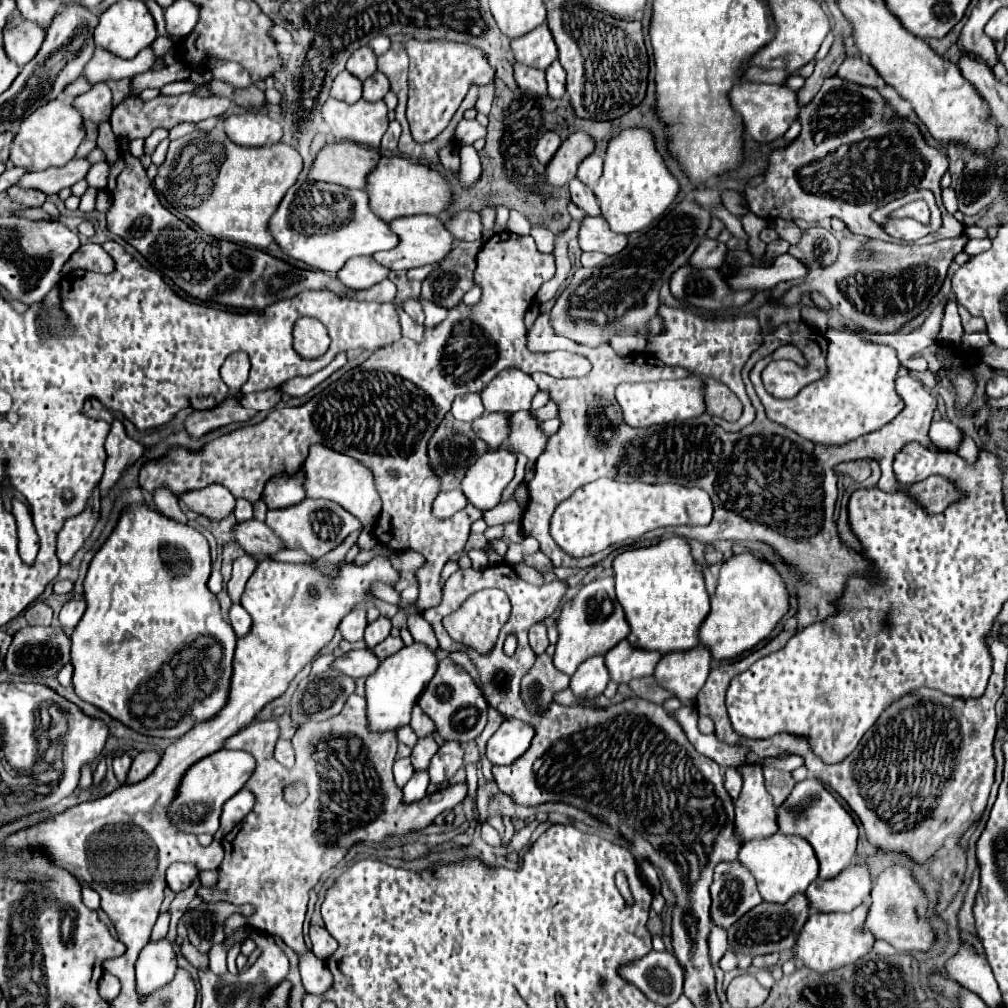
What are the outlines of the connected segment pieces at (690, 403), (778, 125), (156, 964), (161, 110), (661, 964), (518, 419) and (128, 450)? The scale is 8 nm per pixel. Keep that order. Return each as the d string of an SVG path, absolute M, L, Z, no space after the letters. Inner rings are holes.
M701 379L659 381L659 383L623 383L617 387L615 397L621 407L623 421L629 423L631 427L651 427L651 425L684 422L693 417L699 417L705 411Z
M743 81L731 89L729 99L731 99L733 109L743 117L749 137L757 143L771 143L775 139L781 139L785 135L785 131L789 129L791 121L795 121L799 115L797 93L791 91L787 85L779 87L779 85Z
M161 939L159 943L147 943L137 959L137 995L141 1001L165 987L177 971L175 949Z
M187 93L177 96L159 95L159 97L151 99L149 103L135 103L135 97L129 97L129 99L123 99L113 109L111 127L113 127L113 133L117 137L125 137L125 139L139 139L141 137L141 139L145 139L157 127L171 129L179 123L199 123L199 121L205 121L209 117L225 113L231 104L232 102L229 99L201 98L195 94Z
M651 951L647 957L623 965L621 977L663 1007L683 993L683 969L675 955L667 951Z
M531 409L511 415L509 447L513 447L515 453L527 455L527 459L533 463L543 453L547 441L549 441L549 435L541 431L539 421L533 417Z
M115 419L111 423L111 431L105 441L105 453L107 453L105 473L103 473L103 479L99 481L101 497L105 497L107 491L121 479L125 469L129 469L133 463L137 463L143 457L145 447L133 441L131 437L127 437L123 423Z

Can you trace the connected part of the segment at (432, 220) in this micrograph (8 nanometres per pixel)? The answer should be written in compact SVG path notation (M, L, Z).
M433 215L403 217L403 219L395 219L391 223L391 229L399 235L399 245L395 249L391 249L391 251L379 251L379 255L373 255L375 261L389 267L391 271L441 263L453 251L455 237L447 231L447 227L443 225L443 221L439 217L433 217Z

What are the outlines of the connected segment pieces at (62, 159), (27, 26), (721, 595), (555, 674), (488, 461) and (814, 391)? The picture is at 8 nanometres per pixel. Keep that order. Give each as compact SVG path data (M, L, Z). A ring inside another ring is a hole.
M53 99L51 103L45 103L43 107L39 107L39 111L23 119L19 133L11 145L11 161L19 167L27 167L29 171L63 167L67 161L75 157L83 137L85 137L85 129L83 129L81 111L71 101Z
M17 19L17 21L7 23L3 29L3 35L5 35L7 55L15 63L21 63L21 67L35 57L35 53L39 51L45 39L43 27L29 19Z
M739 553L721 565L717 593L711 599L711 613L699 629L699 639L711 649L713 659L733 659L765 641L787 611L789 591L775 567L753 553Z
M539 655L533 669L523 677L523 701L533 713L543 711L551 703L553 693L569 685L569 675L555 669L549 655Z
M505 447L491 449L487 455L481 455L461 481L467 501L481 511L493 509L501 501L505 487L515 477L515 461L515 455Z
M827 329L825 337L829 337L829 353L827 353L829 375L827 379L819 379L807 385L805 389L801 389L797 397L775 399L765 391L761 383L761 371L775 359L789 359L803 367L805 359L797 351L797 347L791 347L791 345L779 347L775 353L765 357L765 361L759 361L753 367L751 381L771 421L787 429L795 429L799 435L803 435L805 439L811 439L813 443L843 445L843 443L849 443L851 439L857 439L861 435L881 429L891 419L895 419L895 415L903 409L903 401L895 395L895 377L901 363L893 347L867 343L845 329ZM887 397L889 397L889 405L885 403Z

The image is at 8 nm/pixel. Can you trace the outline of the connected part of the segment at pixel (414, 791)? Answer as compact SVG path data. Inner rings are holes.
M419 771L419 773L415 773L409 781L407 781L407 785L403 787L403 801L405 803L411 803L411 801L419 801L419 799L423 799L425 795L427 795L427 785L429 785L429 775L427 775L427 771Z

